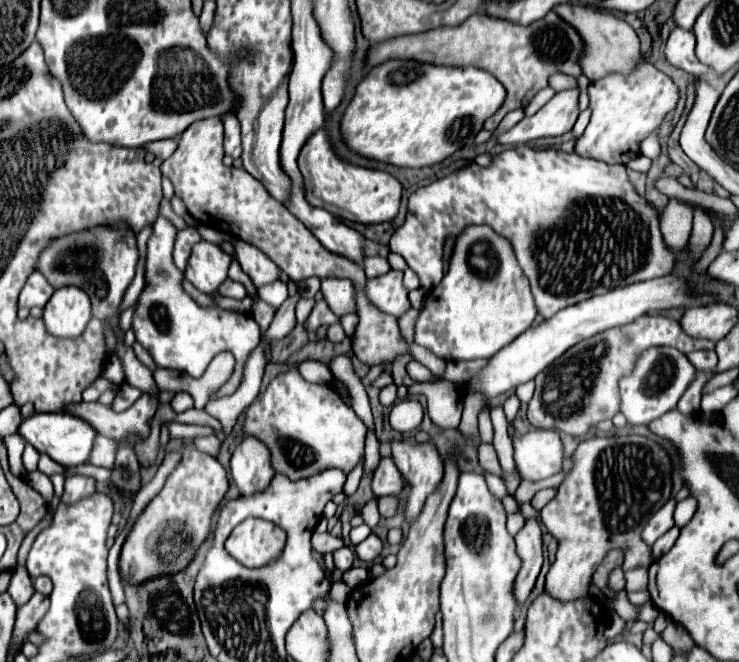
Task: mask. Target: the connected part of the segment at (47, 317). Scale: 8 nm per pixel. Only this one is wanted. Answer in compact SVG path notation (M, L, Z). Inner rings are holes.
M65 286L53 292L43 308L43 322L47 332L57 338L79 338L93 318L89 296L75 286Z

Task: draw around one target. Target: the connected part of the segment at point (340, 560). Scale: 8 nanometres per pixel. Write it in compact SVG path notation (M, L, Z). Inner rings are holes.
M341 548L341 550L335 550L335 552L333 552L333 560L335 560L335 568L337 568L337 570L347 572L347 570L351 570L351 566L353 566L355 554L353 554L353 550L349 550L349 548Z

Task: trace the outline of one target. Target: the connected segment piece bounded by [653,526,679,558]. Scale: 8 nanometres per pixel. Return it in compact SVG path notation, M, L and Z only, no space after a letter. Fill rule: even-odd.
M673 526L669 532L665 532L655 544L653 544L653 554L659 558L659 556L663 556L673 544L675 544L675 540L677 540L677 536L679 536L679 528L677 526Z

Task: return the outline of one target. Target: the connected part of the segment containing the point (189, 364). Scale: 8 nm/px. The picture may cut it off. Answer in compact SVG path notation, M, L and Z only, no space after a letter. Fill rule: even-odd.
M159 216L153 224L153 234L147 242L147 260L145 260L145 288L135 302L133 314L133 332L137 342L149 350L159 368L169 368L185 372L193 378L201 378L209 362L219 352L231 352L235 356L233 376L211 396L223 398L231 396L243 374L243 364L251 350L261 342L261 328L251 314L223 310L223 308L201 308L197 302L183 290L183 272L173 262L173 244L177 228L165 216ZM157 270L163 270L165 276L159 276Z

